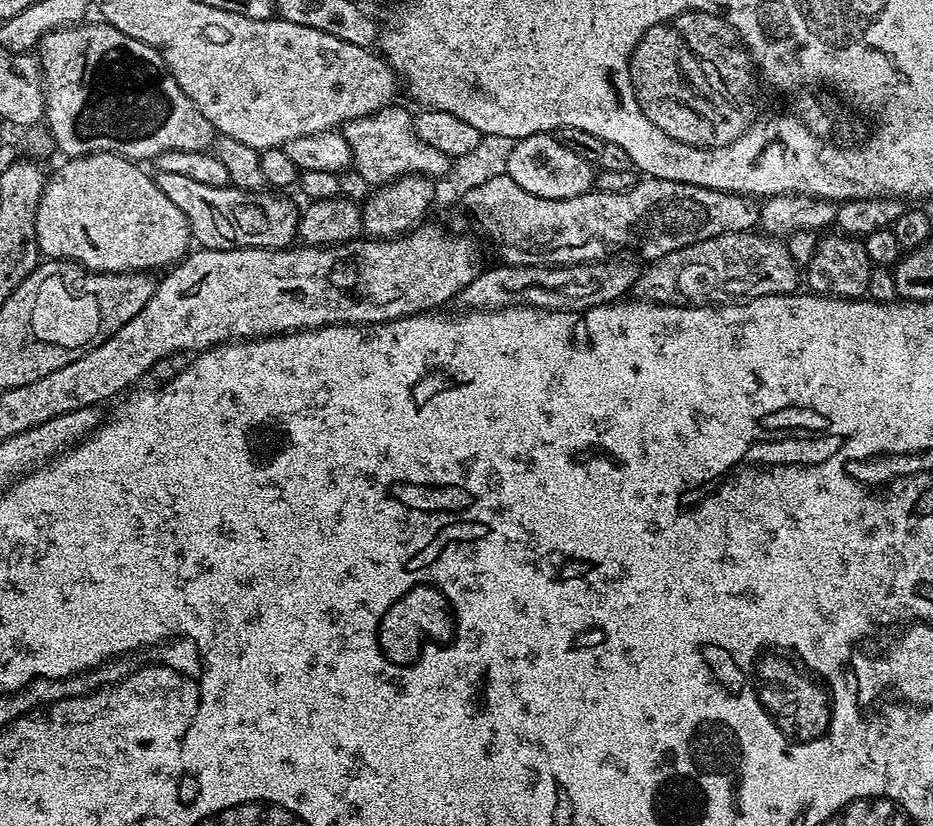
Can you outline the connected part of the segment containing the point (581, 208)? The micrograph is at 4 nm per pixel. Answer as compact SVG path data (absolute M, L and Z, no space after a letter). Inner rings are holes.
M505 174L470 189L462 204L484 224L503 263L553 268L606 260L623 253L623 248L651 262L718 234L753 231L760 223L760 204L751 196L662 178L640 178L625 192L593 190L578 198L551 200L522 190Z

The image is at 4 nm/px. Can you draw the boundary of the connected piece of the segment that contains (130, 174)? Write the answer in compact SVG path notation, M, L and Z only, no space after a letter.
M100 152L68 158L63 163L53 176L51 173L47 177L42 202L38 204L38 246L45 257L71 260L89 272L139 272L167 269L188 255L193 238L182 210L158 190L155 179L147 176L137 161Z

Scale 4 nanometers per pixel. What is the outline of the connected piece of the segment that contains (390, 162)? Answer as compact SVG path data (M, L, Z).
M402 106L396 107L383 108L373 116L354 118L349 124L343 125L344 137L352 151L351 167L371 186L388 184L406 175L425 175L437 180L448 173L451 157L418 139L413 130L413 113L410 114Z

